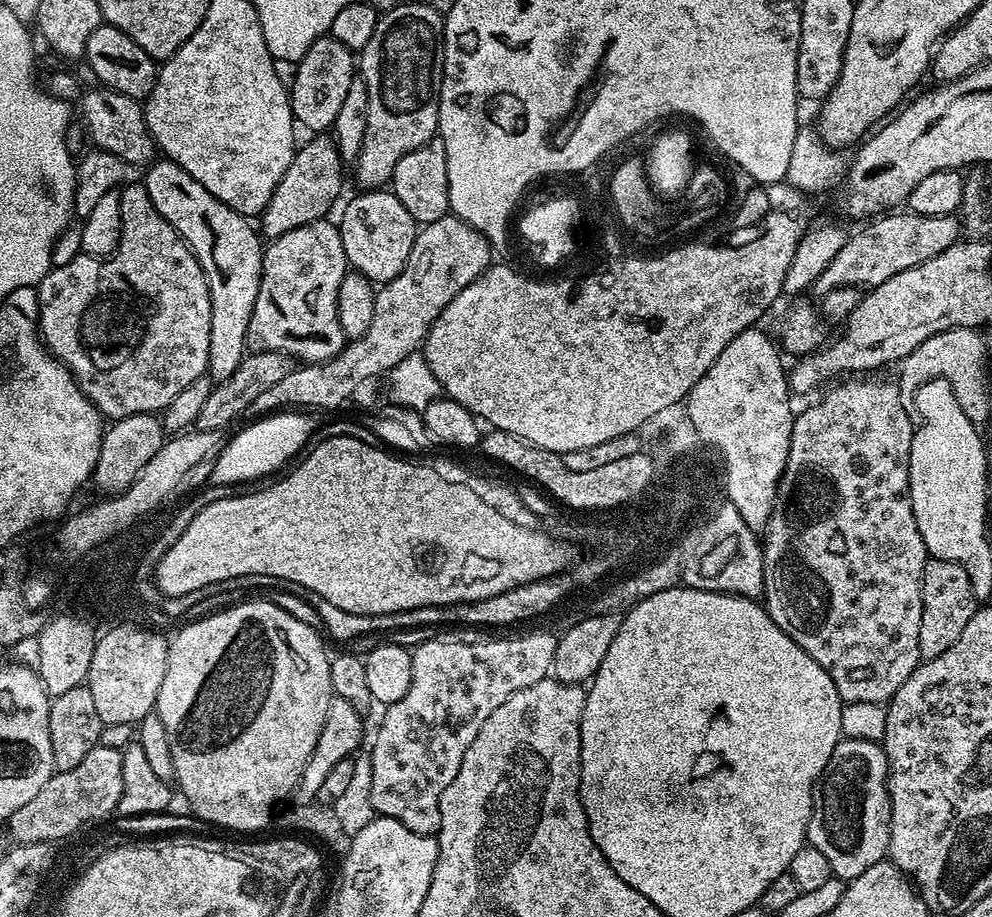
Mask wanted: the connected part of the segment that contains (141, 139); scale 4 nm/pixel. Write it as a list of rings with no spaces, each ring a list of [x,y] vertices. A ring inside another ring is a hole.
[[[103,86],[85,91],[82,96],[80,116],[92,135],[93,145],[137,166],[147,166],[157,159],[158,149],[144,121],[144,105],[141,101]]]

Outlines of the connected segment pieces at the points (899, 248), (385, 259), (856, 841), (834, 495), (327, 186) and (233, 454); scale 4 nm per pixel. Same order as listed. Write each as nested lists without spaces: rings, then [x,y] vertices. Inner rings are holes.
[[[896,210],[869,219],[865,224],[868,224],[865,228],[845,239],[842,250],[834,254],[834,262],[822,270],[814,285],[817,293],[823,294],[835,288],[877,288],[886,282],[886,278],[894,278],[894,274],[902,274],[902,270],[910,270],[910,266],[918,266],[942,254],[946,246],[954,246],[962,236],[962,220],[956,214],[919,216],[911,210]]]
[[[364,190],[344,208],[338,219],[342,250],[346,250],[349,265],[355,271],[381,286],[398,278],[410,257],[411,247],[417,236],[418,225],[410,218],[410,210],[398,202],[390,190]]]
[[[840,739],[834,746],[834,754],[830,754],[830,762],[826,762],[820,779],[816,781],[807,843],[822,850],[830,862],[833,877],[851,882],[888,856],[891,829],[892,800],[888,796],[888,759],[883,747],[875,740]]]
[[[856,378],[850,384],[846,384],[840,388],[829,387],[824,397],[817,404],[809,406],[805,412],[797,411],[792,422],[792,433],[790,434],[790,454],[786,458],[786,466],[782,478],[776,487],[776,505],[772,507],[772,513],[768,519],[768,523],[762,533],[762,547],[764,549],[764,595],[762,603],[768,609],[770,618],[777,626],[785,632],[790,639],[798,642],[798,646],[802,646],[802,650],[806,650],[806,654],[810,654],[810,658],[814,658],[814,662],[818,662],[818,666],[822,666],[822,670],[826,670],[826,674],[830,674],[830,678],[834,682],[834,686],[838,690],[841,701],[844,704],[878,704],[887,705],[888,701],[898,690],[898,686],[902,686],[902,682],[906,682],[906,678],[910,678],[910,674],[921,663],[920,651],[918,650],[918,626],[922,626],[922,582],[924,581],[924,567],[930,558],[926,546],[923,544],[922,535],[918,532],[918,525],[914,518],[914,510],[911,509],[910,500],[910,446],[914,431],[914,421],[912,422],[910,411],[904,407],[902,398],[899,396],[899,386],[895,379],[890,380],[872,380],[876,378]]]
[[[316,134],[299,145],[296,156],[290,162],[286,174],[282,174],[282,182],[274,190],[270,202],[264,207],[258,224],[263,235],[275,238],[286,234],[286,230],[294,230],[298,226],[306,226],[315,220],[323,220],[329,215],[332,203],[340,196],[344,188],[345,161],[341,160],[336,148],[336,141],[331,135]]]
[[[282,410],[251,421],[252,424],[225,443],[212,467],[209,483],[212,486],[232,486],[279,473],[284,464],[311,443],[316,430],[316,422],[311,416],[311,413],[300,410]]]

